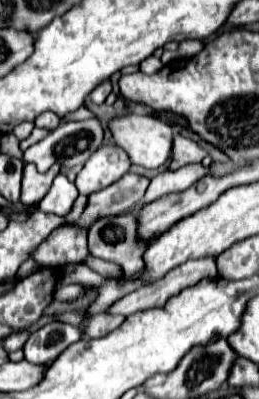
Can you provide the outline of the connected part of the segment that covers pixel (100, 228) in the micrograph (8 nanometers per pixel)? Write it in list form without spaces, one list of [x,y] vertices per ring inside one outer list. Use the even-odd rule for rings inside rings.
[[[118,214],[98,218],[88,228],[88,250],[92,256],[122,266],[124,276],[130,278],[142,270],[142,254],[148,242],[138,242],[136,214]]]

